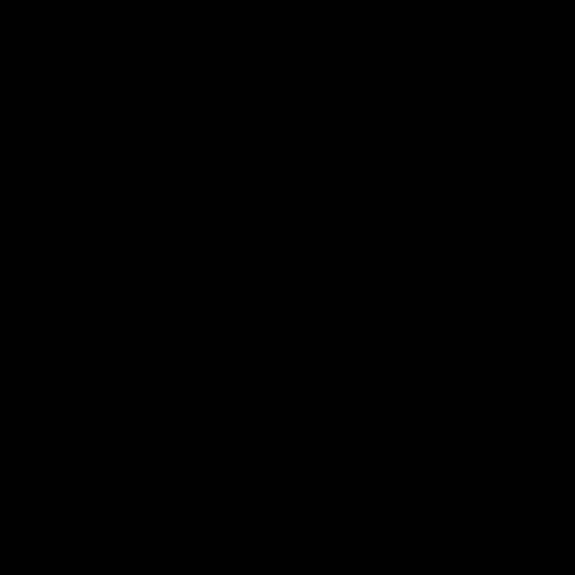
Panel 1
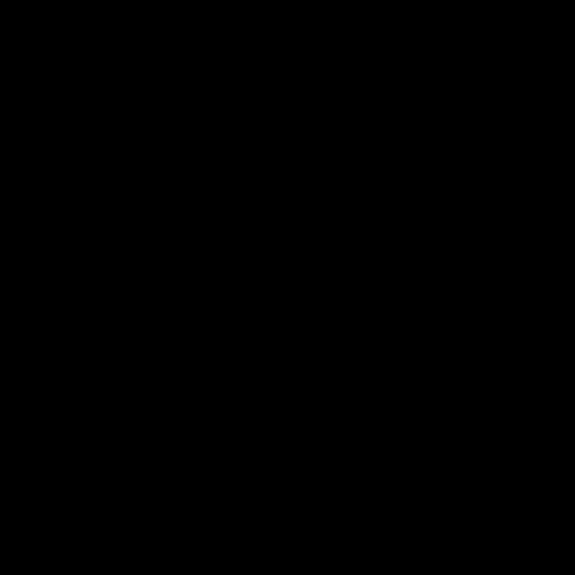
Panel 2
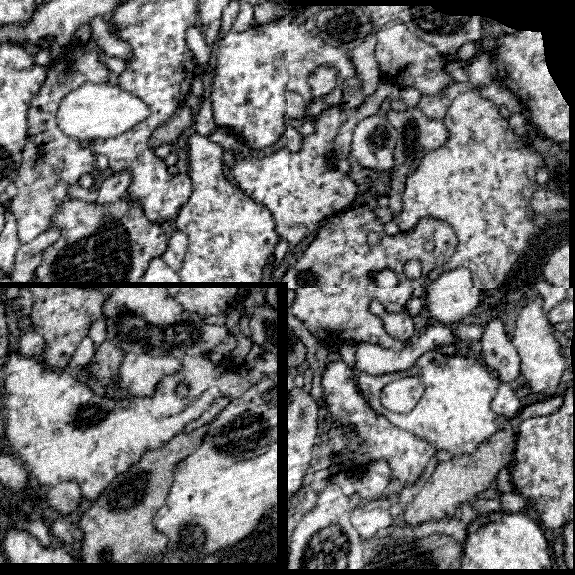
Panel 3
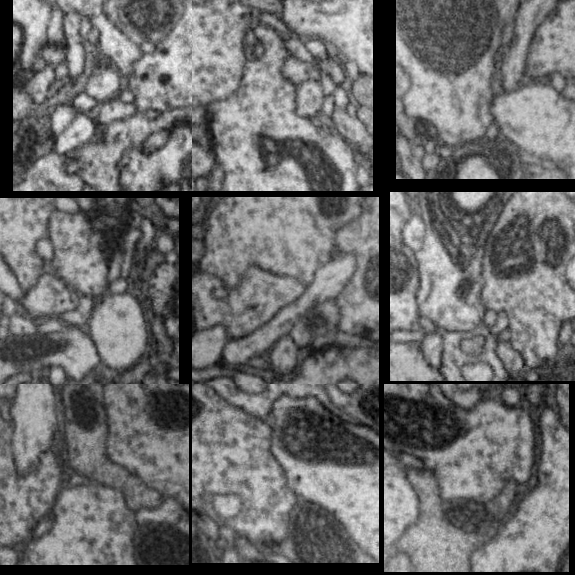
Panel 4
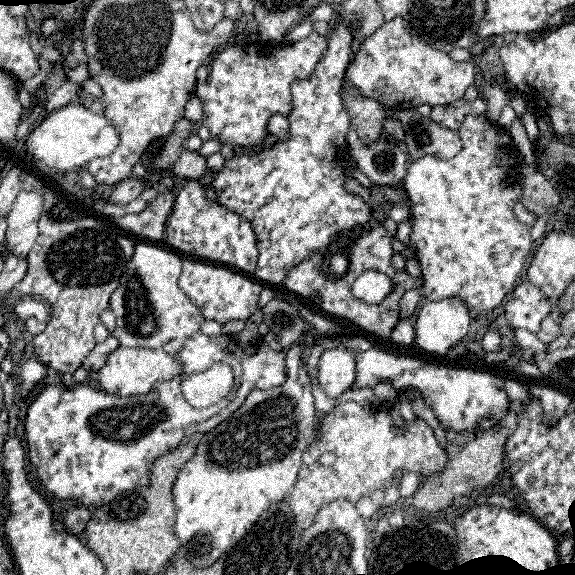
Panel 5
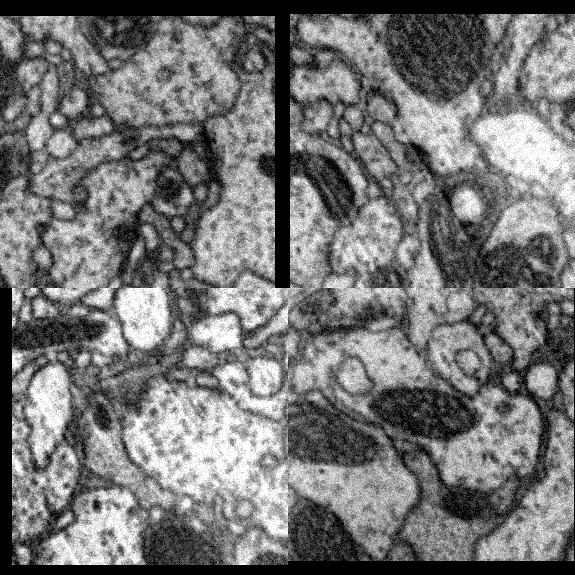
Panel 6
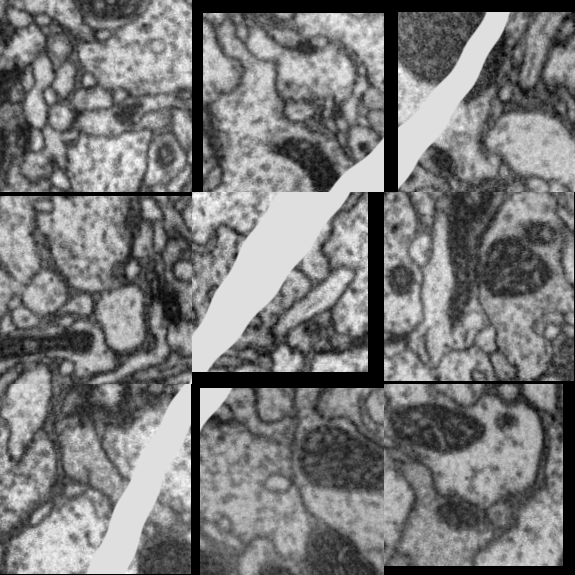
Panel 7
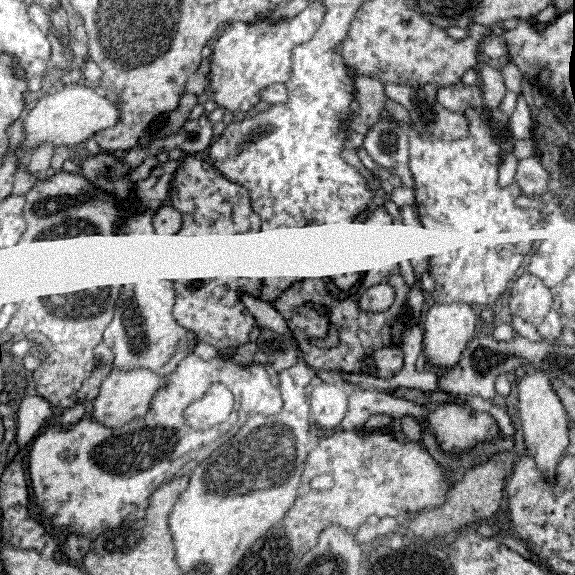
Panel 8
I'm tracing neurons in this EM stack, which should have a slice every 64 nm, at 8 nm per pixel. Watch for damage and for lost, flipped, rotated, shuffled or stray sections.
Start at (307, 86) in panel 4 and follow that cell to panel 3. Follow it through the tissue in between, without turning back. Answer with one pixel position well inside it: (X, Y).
(291, 139)

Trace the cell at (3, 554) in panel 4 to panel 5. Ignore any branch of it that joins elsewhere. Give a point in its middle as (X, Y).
(565, 547)

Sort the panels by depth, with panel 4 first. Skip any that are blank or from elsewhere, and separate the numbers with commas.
4, 6, 7, 8, 5, 3

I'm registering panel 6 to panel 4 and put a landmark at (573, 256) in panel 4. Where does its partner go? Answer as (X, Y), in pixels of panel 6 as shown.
(569, 273)

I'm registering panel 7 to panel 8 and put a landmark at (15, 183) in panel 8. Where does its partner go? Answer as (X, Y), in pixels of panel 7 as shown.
(564, 203)

